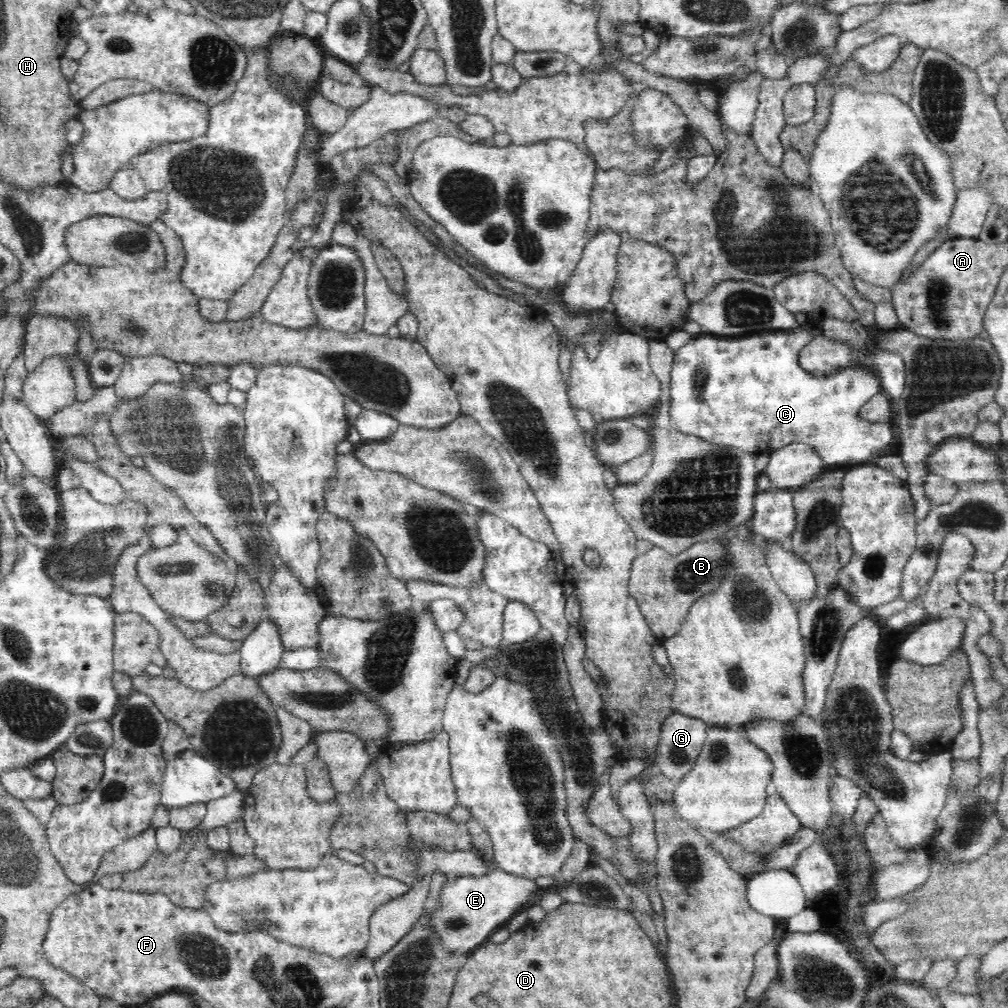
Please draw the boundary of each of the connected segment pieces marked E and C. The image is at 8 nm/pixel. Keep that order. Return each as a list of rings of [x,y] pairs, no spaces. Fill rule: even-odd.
[[[498,867],[480,878],[453,878],[442,887],[439,905],[429,918],[429,926],[446,950],[460,954],[474,951],[524,905],[532,906],[541,890],[534,879],[510,874]]]
[[[812,321],[805,325],[800,325],[795,329],[784,330],[784,332],[772,332],[772,334],[764,334],[764,336],[750,336],[750,338],[716,338],[716,336],[696,336],[690,344],[684,344],[674,351],[674,366],[672,366],[672,374],[670,374],[670,424],[682,434],[697,436],[702,440],[712,442],[717,445],[730,446],[735,449],[746,450],[746,452],[771,453],[773,450],[782,448],[792,443],[804,443],[812,446],[818,453],[818,456],[824,461],[824,465],[832,466],[834,464],[850,464],[850,462],[868,462],[874,454],[882,452],[886,446],[892,444],[894,440],[894,432],[892,431],[892,422],[870,422],[865,418],[859,417],[859,409],[865,402],[868,402],[873,396],[881,391],[879,378],[861,366],[846,366],[846,368],[834,370],[834,374],[830,374],[828,378],[815,378],[813,374],[809,374],[800,366],[800,352],[812,338],[821,334],[822,323],[820,321]]]

